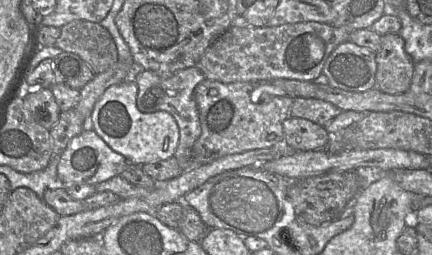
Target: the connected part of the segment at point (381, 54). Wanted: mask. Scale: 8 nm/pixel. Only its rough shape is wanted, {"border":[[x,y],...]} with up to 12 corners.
{"border":[[399,34],[381,36],[377,89],[409,91],[415,63]]}

